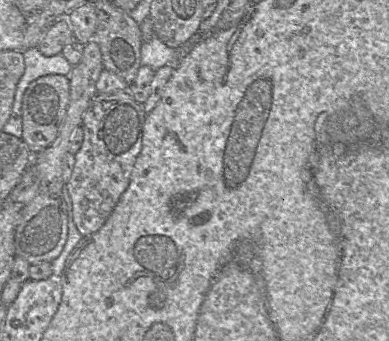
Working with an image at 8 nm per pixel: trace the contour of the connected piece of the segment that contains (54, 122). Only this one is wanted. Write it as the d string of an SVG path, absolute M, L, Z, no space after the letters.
M45 75L28 85L22 99L21 138L32 154L43 151L56 139L66 115L69 98L69 76Z

